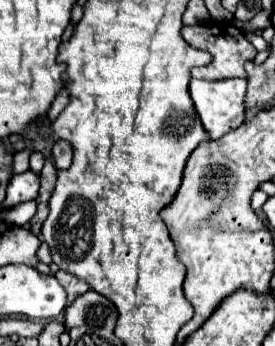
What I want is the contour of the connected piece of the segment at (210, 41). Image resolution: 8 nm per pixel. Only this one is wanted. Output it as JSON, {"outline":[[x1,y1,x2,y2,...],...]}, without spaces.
{"outline":[[207,21,203,25,187,25,183,27,183,37,185,41,199,51,207,51,211,53,213,61,211,65,203,65,203,67,195,67,191,71,193,77,197,79,227,79,227,77,247,77,245,73,245,63,253,61,257,55,257,49,251,45,251,41,245,37,245,33,225,21]]}

